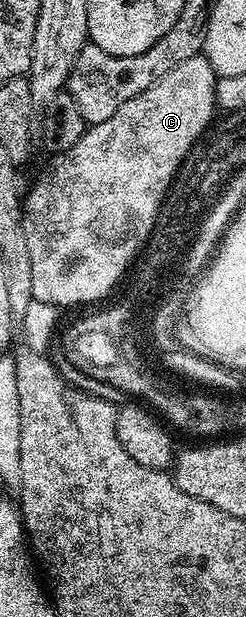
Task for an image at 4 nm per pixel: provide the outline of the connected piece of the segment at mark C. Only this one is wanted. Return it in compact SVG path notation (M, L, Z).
M204 54L191 57L191 61L183 61L183 65L175 65L175 69L171 69L171 73L167 73L162 79L155 81L155 85L151 85L151 89L143 89L143 93L131 97L131 101L123 101L123 105L119 105L119 109L115 109L115 113L111 113L111 117L107 117L107 121L86 126L83 137L79 137L79 141L75 141L75 145L71 145L71 149L52 156L53 160L50 161L49 168L34 181L30 191L28 188L23 199L27 250L31 252L31 289L34 300L50 303L51 306L58 309L65 309L65 307L77 309L81 307L77 299L85 299L89 305L97 305L102 302L97 298L97 295L105 299L101 291L112 292L116 288L115 285L124 277L129 262L131 262L131 267L134 260L138 258L139 252L148 243L149 236L157 224L157 216L161 214L161 206L169 193L173 180L177 178L177 171L180 169L181 163L184 162L201 136L210 130L211 124L214 122L213 111L218 110L218 78L217 72L213 70Z

